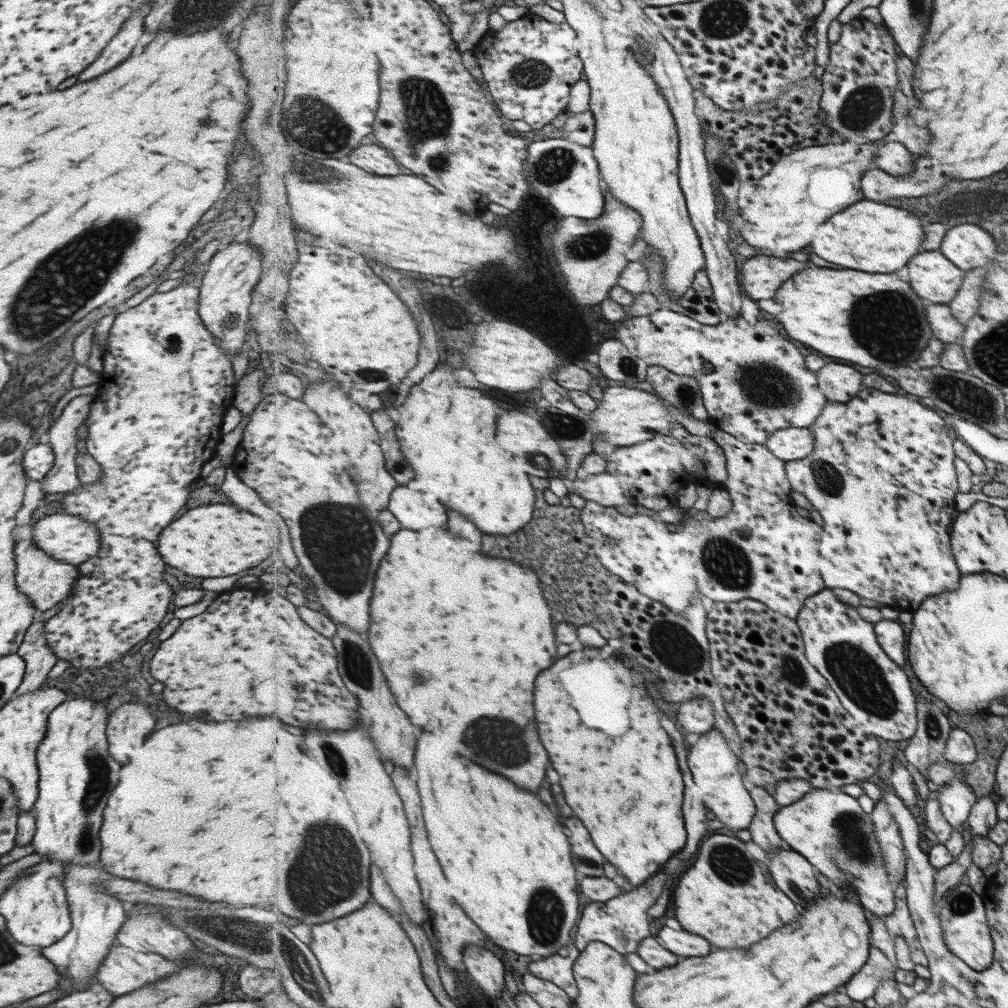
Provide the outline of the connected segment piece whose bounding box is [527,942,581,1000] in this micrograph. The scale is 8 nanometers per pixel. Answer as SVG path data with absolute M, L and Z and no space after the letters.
M575 942L567 947L565 952L553 954L548 957L538 958L527 965L528 971L535 973L543 980L550 980L557 986L564 988L573 999L580 995L573 967L580 957L581 951L576 947Z

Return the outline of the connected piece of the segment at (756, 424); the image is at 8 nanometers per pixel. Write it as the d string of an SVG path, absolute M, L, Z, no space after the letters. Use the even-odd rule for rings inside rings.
M662 308L655 314L624 319L623 323L621 323L621 327L617 329L617 336L615 338L623 342L623 344L634 356L642 359L649 367L661 366L669 369L675 374L680 374L681 376L695 377L701 386L704 403L712 423L718 430L722 429L723 431L727 431L729 434L735 435L735 438L742 439L742 441L746 443L765 445L768 438L777 430L794 427L809 429L813 427L815 422L818 421L819 417L823 415L823 409L826 408L826 404L829 401L826 395L819 390L818 374L815 373L815 371L807 370L807 360L805 360L805 356L801 354L801 350L799 350L799 348L797 348L797 346L795 346L791 340L787 340L787 338L785 338L785 336L783 336L783 334L777 330L777 326L775 326L775 324L769 320L763 320L760 318L754 325L751 325L749 322L747 322L747 318L743 318L742 315L739 315L738 317L731 317L727 319L721 324L711 326L691 318L690 315L681 314L675 312L674 310ZM705 362L712 365L713 370L711 372L707 372L707 370L705 370Z

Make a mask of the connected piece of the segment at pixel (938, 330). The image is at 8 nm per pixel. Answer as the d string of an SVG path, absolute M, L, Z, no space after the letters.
M928 303L927 314L935 339L942 343L960 344L964 325L953 318L947 304Z

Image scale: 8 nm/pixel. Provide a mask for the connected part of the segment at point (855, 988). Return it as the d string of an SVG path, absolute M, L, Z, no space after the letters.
M871 946L866 966L863 966L863 969L845 986L847 996L859 1002L874 998L884 980L896 980L896 970L897 968L880 948Z

